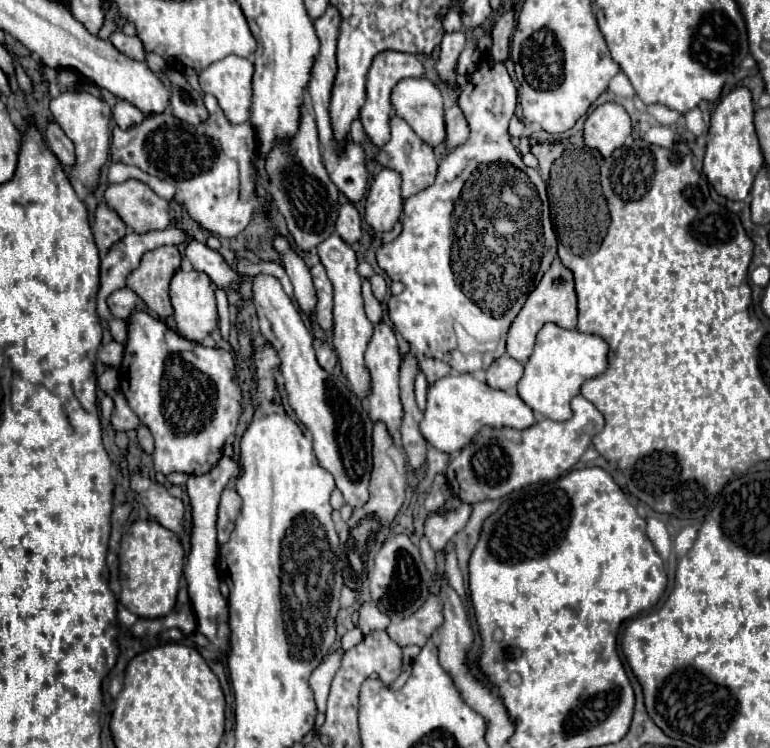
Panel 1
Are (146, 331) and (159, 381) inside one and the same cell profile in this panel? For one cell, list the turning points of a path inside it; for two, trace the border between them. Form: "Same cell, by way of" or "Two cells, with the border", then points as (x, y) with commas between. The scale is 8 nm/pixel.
Same cell, by way of (153, 340), (157, 372)

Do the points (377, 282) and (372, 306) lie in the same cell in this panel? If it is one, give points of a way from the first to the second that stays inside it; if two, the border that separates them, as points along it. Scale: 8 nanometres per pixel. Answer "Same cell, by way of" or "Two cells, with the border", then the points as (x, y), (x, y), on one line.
Two cells, with the border (368, 280), (368, 282), (370, 282), (370, 286), (372, 287), (373, 295), (377, 298), (377, 301), (380, 301), (382, 303)

